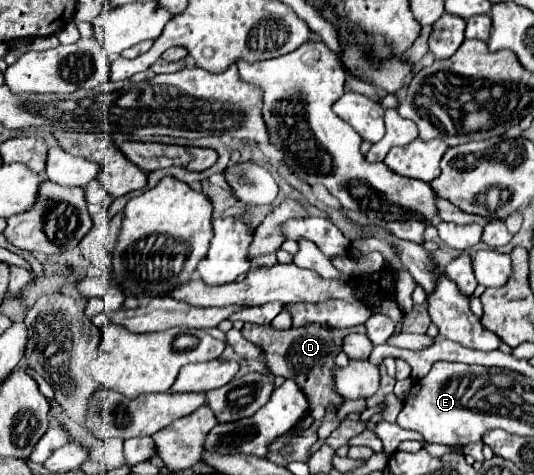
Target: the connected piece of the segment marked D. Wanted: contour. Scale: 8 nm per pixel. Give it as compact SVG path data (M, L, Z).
M245 325L241 329L243 337L255 345L259 345L265 351L265 363L267 369L273 375L283 375L287 379L295 379L301 389L307 393L311 401L311 417L315 421L323 421L327 409L341 407L343 397L335 393L335 381L331 381L331 371L333 371L333 359L335 353L341 351L343 337L349 333L365 333L365 327L353 327L353 329L331 329L327 325L305 325L299 329L287 329L287 331L277 331L271 325Z

